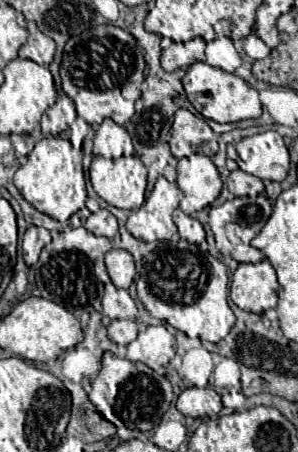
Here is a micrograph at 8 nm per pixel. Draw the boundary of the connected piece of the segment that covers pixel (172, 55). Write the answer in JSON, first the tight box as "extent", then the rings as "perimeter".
{"extent":[161,37,205,71],"perimeter":[[[195,37],[187,43],[171,43],[171,47],[161,55],[161,67],[165,71],[177,71],[197,61],[205,61],[205,41],[201,37]]]}

